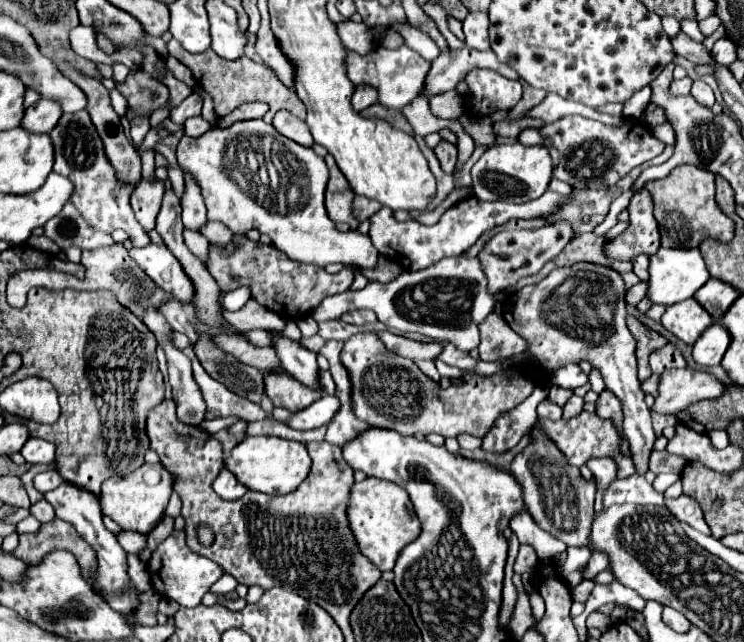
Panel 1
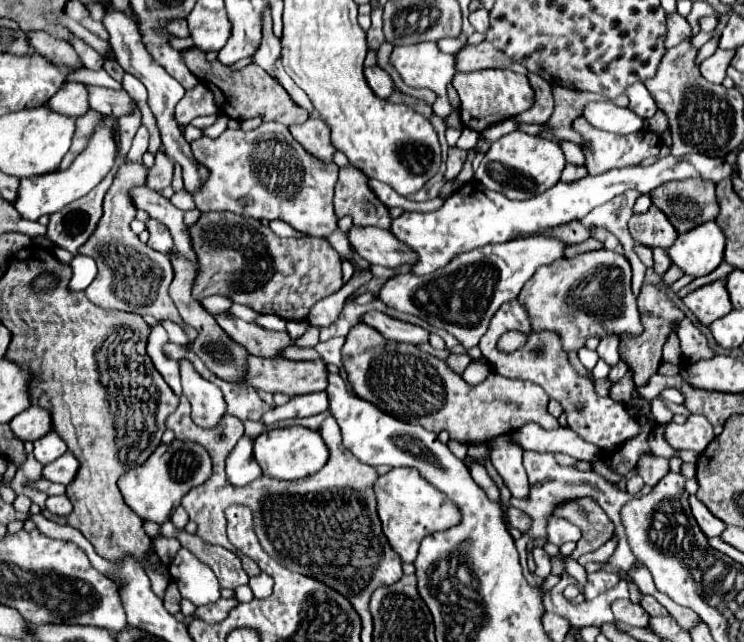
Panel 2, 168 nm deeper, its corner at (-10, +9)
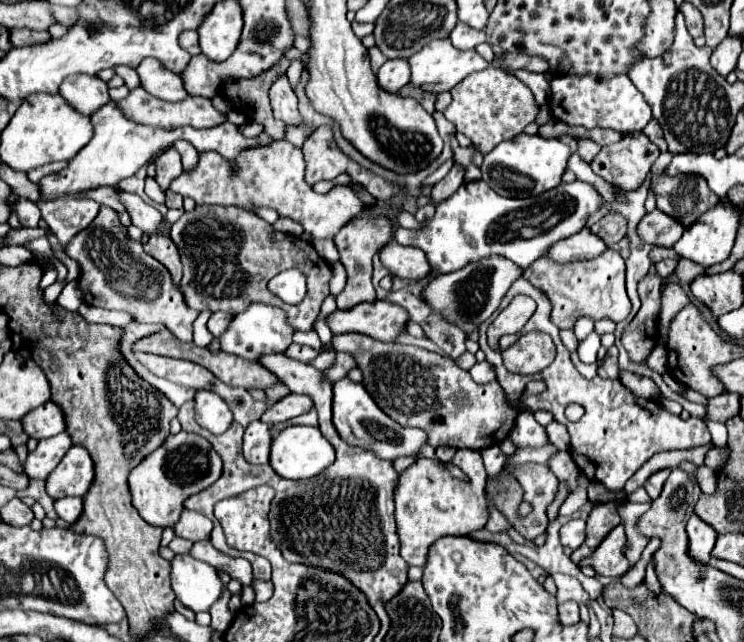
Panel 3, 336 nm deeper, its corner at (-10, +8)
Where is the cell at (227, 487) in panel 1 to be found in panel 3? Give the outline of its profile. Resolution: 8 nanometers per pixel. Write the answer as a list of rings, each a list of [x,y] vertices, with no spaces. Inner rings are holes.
[[[254,421],[246,427],[244,433],[244,457],[248,463],[268,463],[272,433],[270,425]]]

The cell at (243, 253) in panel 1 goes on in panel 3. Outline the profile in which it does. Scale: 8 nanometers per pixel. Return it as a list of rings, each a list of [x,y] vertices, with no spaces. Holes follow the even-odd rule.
[[[196,205],[194,211],[184,213],[170,227],[170,239],[176,243],[182,259],[182,295],[186,305],[196,311],[208,309],[236,315],[250,303],[262,301],[284,309],[288,323],[296,331],[310,331],[314,319],[320,313],[322,301],[330,293],[330,265],[316,253],[312,243],[276,231],[248,209],[234,205]],[[286,269],[298,269],[306,275],[308,293],[298,305],[288,305],[266,289],[266,283]]]

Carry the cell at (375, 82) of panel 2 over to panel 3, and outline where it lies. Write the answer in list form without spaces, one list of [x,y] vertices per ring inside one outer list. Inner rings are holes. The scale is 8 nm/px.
[[[406,59],[386,61],[378,71],[378,83],[386,91],[400,91],[404,85],[410,83],[410,63]]]

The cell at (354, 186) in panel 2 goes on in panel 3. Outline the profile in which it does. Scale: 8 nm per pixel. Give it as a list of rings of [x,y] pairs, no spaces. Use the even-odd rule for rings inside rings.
[[[362,217],[362,219],[356,219],[352,223],[346,223],[338,231],[334,241],[336,241],[336,247],[340,251],[340,261],[346,267],[346,273],[348,273],[346,287],[336,297],[338,309],[352,309],[354,305],[364,303],[364,301],[376,301],[376,293],[374,293],[374,287],[372,287],[372,257],[380,249],[380,245],[384,241],[388,241],[390,237],[392,237],[392,227],[390,227],[390,221],[386,221],[386,219]]]

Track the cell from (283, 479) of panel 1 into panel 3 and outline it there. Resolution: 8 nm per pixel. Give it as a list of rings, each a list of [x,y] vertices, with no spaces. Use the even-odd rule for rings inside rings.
[[[286,427],[272,441],[270,465],[284,479],[310,479],[320,475],[334,463],[334,447],[326,441],[318,427]]]

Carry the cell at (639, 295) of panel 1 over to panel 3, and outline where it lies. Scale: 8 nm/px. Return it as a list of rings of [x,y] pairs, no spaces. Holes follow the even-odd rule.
[[[680,259],[674,275],[676,275],[680,281],[692,281],[692,279],[700,277],[704,271],[706,271],[704,265],[698,265],[698,263],[690,261],[690,259]]]

